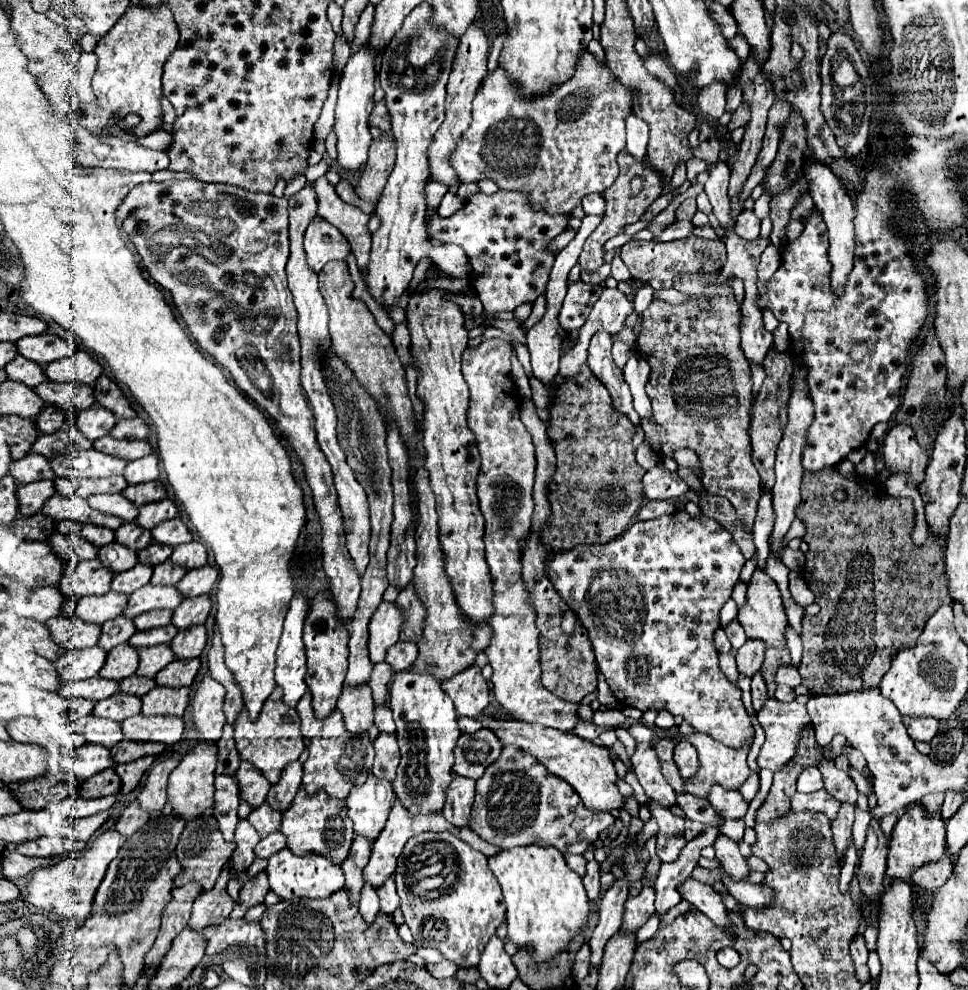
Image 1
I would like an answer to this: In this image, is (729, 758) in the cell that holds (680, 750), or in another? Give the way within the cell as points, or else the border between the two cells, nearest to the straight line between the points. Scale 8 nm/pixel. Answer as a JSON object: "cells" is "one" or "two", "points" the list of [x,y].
{"cells":"two","points":[[681,739],[691,742],[691,745],[693,745],[693,747],[697,749],[700,763],[698,773],[694,777],[691,777],[691,780],[684,780]]}

